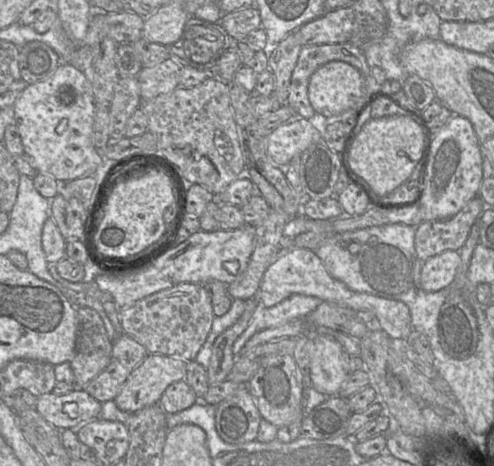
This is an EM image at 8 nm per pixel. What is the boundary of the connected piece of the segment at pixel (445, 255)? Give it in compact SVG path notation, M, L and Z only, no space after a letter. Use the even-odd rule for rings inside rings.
M447 250L427 259L421 268L421 288L436 292L448 287L454 281L460 263L460 254L456 250Z

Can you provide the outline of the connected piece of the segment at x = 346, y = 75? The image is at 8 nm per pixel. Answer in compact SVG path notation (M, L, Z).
M331 61L319 67L310 77L308 99L317 114L331 117L348 109L359 110L367 99L367 80L352 65L342 61Z

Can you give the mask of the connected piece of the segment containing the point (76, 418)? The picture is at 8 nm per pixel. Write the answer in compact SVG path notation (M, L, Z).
M76 387L69 393L57 395L50 392L38 397L36 410L54 427L71 428L78 434L78 428L100 417L102 403L83 388Z

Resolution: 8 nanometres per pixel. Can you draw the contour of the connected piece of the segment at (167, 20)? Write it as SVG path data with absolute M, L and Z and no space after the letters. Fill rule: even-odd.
M179 2L164 5L145 18L142 36L169 47L180 39L189 17L192 16Z

